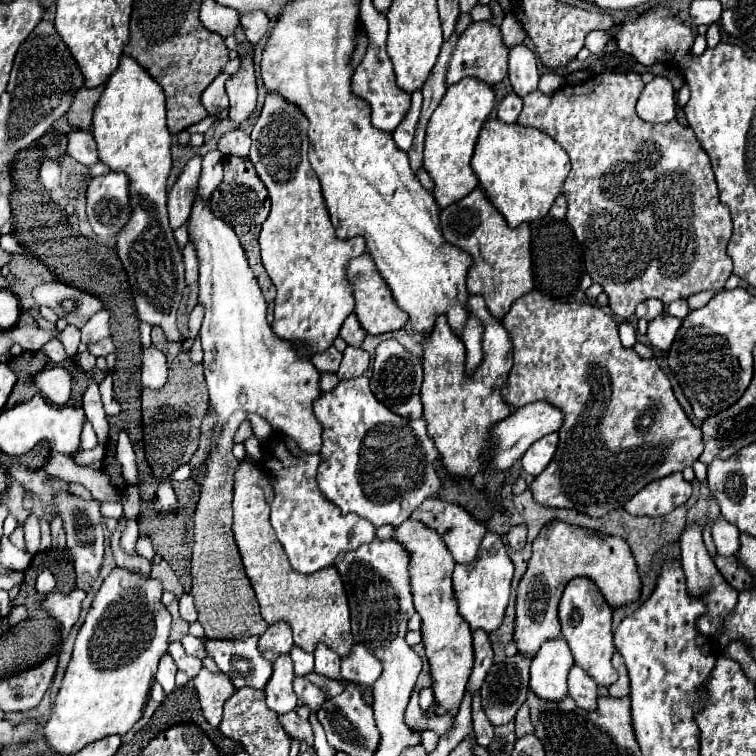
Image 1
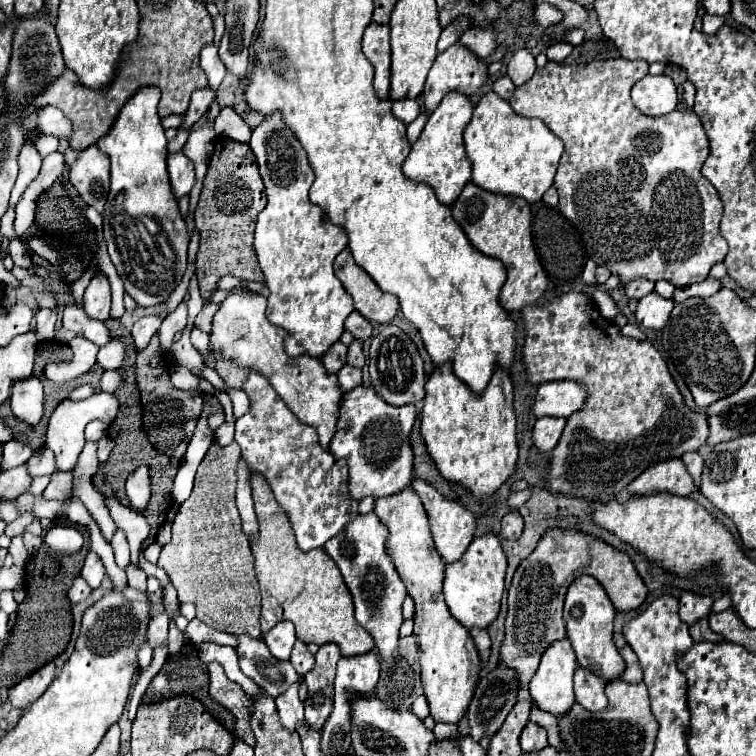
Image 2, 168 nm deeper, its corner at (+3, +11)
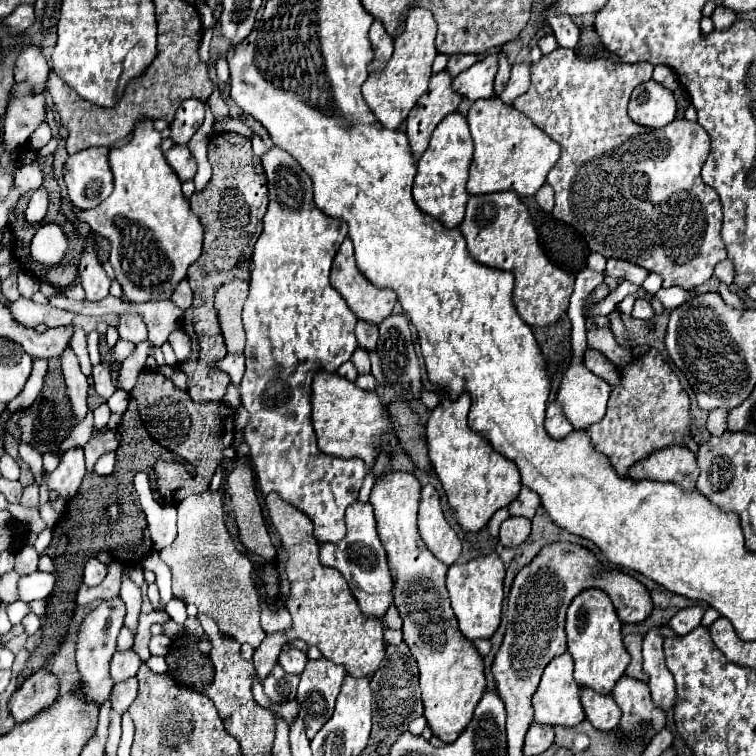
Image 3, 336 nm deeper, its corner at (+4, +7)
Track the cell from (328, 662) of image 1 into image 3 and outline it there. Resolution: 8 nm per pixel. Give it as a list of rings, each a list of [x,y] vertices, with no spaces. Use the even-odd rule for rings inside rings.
[[[328,659],[308,661],[298,687],[298,715],[306,723],[306,735],[312,739],[332,717],[334,701],[340,691],[346,669]]]

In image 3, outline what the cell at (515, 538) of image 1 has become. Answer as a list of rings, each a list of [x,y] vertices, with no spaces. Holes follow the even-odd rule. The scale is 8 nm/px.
[[[510,517],[500,525],[500,543],[504,547],[518,547],[530,535],[530,519]]]

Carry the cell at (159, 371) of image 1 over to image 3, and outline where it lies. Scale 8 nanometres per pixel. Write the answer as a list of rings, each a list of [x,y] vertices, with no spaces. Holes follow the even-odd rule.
[[[122,315],[120,325],[118,325],[118,333],[120,333],[120,339],[132,341],[132,343],[146,341],[146,337],[148,337],[146,325],[140,315]]]

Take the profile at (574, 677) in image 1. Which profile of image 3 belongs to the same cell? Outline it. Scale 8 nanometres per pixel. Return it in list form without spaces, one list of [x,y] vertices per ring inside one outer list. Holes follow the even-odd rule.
[[[590,687],[580,689],[580,703],[584,707],[586,719],[600,731],[610,731],[620,721],[620,709],[614,705],[610,695],[600,695]]]

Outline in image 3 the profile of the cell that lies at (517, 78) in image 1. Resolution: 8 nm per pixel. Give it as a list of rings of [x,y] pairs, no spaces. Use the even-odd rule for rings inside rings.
[[[516,63],[516,65],[512,65],[510,81],[508,81],[504,93],[500,95],[500,99],[502,99],[504,103],[512,105],[514,97],[518,97],[518,95],[522,95],[522,93],[528,91],[530,83],[532,83],[532,81],[530,81],[530,65],[528,65],[528,63]]]

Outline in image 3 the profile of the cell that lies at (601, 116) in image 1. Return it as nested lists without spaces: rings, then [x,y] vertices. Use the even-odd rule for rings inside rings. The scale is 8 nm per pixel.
[[[558,49],[552,51],[550,55],[544,55],[538,63],[532,65],[532,87],[514,99],[512,107],[522,111],[524,115],[528,115],[534,125],[538,125],[546,135],[550,135],[560,147],[562,147],[562,155],[558,159],[558,163],[550,169],[548,173],[548,183],[554,187],[556,191],[556,207],[552,211],[552,215],[568,225],[572,225],[588,243],[588,249],[594,253],[604,255],[606,259],[622,259],[622,261],[630,261],[634,265],[644,267],[650,273],[658,273],[664,279],[664,287],[672,287],[672,285],[680,285],[680,287],[698,287],[702,283],[706,283],[712,277],[714,265],[720,263],[722,259],[726,259],[726,247],[720,239],[720,225],[722,225],[722,205],[720,205],[720,197],[718,193],[708,187],[702,177],[700,177],[700,169],[706,163],[708,155],[710,155],[710,137],[704,131],[704,127],[698,121],[688,121],[688,119],[674,119],[672,123],[668,123],[664,129],[646,129],[642,125],[636,125],[630,117],[628,117],[628,101],[630,101],[630,93],[634,91],[636,85],[648,81],[652,77],[652,65],[650,63],[612,63],[608,59],[578,59],[576,53],[572,49]]]

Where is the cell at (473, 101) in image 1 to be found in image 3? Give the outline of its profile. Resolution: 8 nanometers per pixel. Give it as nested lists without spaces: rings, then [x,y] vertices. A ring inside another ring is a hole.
[[[458,111],[450,113],[442,119],[442,123],[434,129],[428,149],[418,161],[418,173],[414,177],[414,201],[416,205],[442,225],[456,227],[462,223],[466,201],[468,201],[468,169],[472,165],[472,137],[468,131],[468,123],[464,115]]]

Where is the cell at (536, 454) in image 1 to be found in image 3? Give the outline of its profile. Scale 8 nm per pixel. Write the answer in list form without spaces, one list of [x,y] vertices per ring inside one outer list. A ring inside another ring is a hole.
[[[548,403],[548,409],[546,409],[546,419],[544,419],[544,427],[546,427],[546,433],[552,437],[552,439],[564,439],[568,437],[574,427],[570,425],[570,421],[566,421],[562,409],[558,403]]]

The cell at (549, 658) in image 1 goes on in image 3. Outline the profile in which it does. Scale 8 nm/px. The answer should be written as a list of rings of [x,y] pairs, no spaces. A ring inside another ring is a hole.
[[[564,653],[564,655],[558,655],[554,657],[544,673],[542,673],[542,681],[532,697],[532,705],[534,705],[534,721],[540,723],[540,725],[564,725],[564,727],[574,727],[578,725],[580,721],[584,721],[584,709],[580,705],[580,689],[572,677],[574,673],[574,661],[570,657],[570,653]]]

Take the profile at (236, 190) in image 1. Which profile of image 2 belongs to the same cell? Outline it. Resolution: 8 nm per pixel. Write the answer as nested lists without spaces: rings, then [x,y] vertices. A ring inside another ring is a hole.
[[[219,137],[203,191],[195,209],[195,223],[201,233],[201,247],[197,253],[197,279],[203,299],[217,291],[223,275],[235,275],[239,281],[263,281],[253,249],[253,231],[257,215],[265,209],[265,187],[251,147],[233,139]]]

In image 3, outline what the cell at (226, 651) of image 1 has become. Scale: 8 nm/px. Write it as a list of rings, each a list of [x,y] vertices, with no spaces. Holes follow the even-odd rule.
[[[274,665],[268,677],[264,679],[264,693],[270,697],[272,703],[286,703],[296,697],[300,677],[286,673],[280,665]]]

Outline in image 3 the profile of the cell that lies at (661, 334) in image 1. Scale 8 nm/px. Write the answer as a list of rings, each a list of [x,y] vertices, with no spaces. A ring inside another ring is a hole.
[[[636,299],[636,303],[634,303],[634,311],[632,311],[632,317],[642,319],[642,321],[648,321],[648,319],[652,319],[654,315],[656,315],[656,313],[654,313],[652,303],[650,303],[648,299]]]

